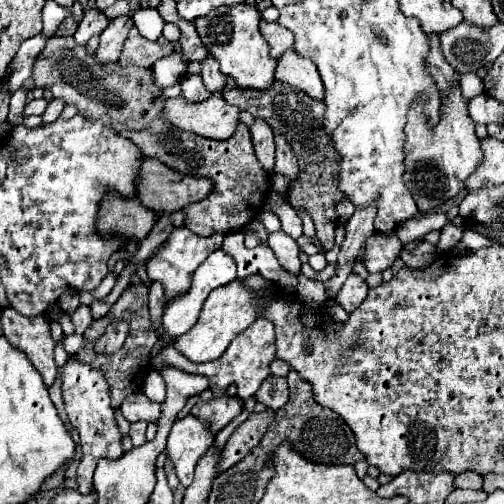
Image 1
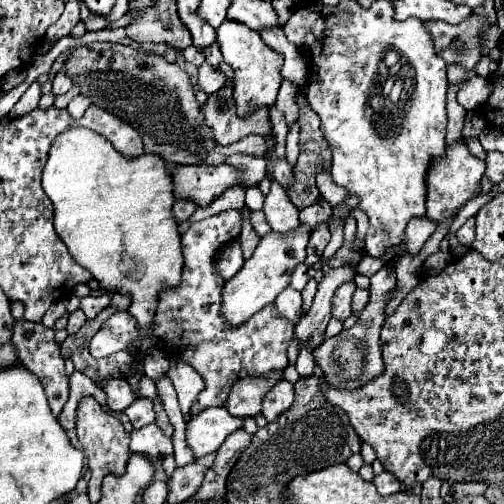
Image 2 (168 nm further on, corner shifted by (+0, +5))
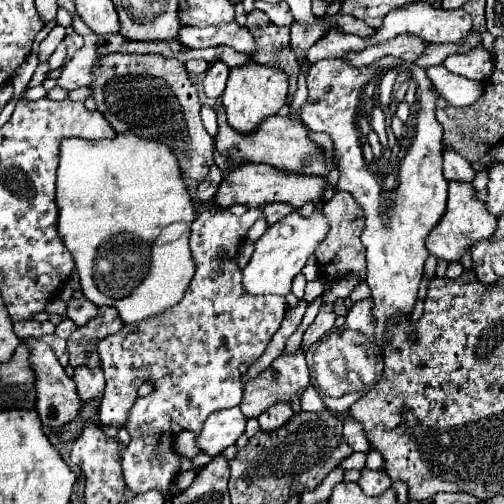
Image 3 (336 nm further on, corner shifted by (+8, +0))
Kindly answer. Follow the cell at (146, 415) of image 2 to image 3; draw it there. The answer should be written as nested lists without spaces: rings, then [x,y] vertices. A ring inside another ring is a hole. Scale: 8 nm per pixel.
[[[250,208],[242,216],[234,216],[228,210],[202,212],[192,222],[192,232],[190,232],[190,250],[196,264],[196,274],[180,304],[174,304],[172,308],[164,310],[160,316],[152,320],[124,325],[124,336],[120,330],[118,334],[110,334],[96,344],[96,352],[99,354],[106,382],[104,398],[100,402],[100,422],[106,426],[122,428],[128,416],[124,428],[132,436],[132,442],[124,450],[121,463],[126,486],[134,494],[160,490],[166,500],[172,496],[168,486],[180,470],[180,456],[172,452],[170,442],[174,439],[174,432],[170,430],[168,422],[174,420],[180,424],[180,428],[196,432],[212,412],[238,406],[243,394],[238,367],[240,364],[248,364],[248,366],[254,364],[262,356],[274,332],[280,328],[280,322],[286,312],[286,300],[282,296],[248,298],[244,296],[244,290],[240,290],[242,272],[236,264],[236,254],[240,242],[246,238],[246,232],[252,228],[258,216],[260,216],[258,208],[256,210]],[[142,382],[154,384],[154,392],[146,398],[136,396],[136,390],[140,388]]]

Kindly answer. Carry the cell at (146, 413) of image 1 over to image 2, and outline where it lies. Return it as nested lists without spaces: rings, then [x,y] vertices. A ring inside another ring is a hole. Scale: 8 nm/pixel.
[[[104,379],[104,383],[96,383],[106,393],[106,403],[112,411],[124,411],[136,397],[126,379]]]

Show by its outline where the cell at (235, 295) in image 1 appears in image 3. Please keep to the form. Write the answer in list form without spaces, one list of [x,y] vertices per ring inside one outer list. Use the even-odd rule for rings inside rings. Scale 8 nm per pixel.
[[[292,212],[284,220],[268,226],[264,236],[256,240],[256,250],[242,270],[242,288],[248,296],[258,294],[290,294],[292,278],[304,268],[308,256],[316,250],[316,244],[326,236],[328,220],[324,220],[322,212],[314,212],[310,218],[302,218]]]

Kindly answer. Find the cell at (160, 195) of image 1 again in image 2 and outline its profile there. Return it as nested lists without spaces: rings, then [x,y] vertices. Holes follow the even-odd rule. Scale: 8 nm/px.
[[[180,165],[172,171],[174,179],[174,195],[176,199],[192,199],[200,207],[210,205],[214,199],[218,199],[224,191],[244,185],[242,171],[230,167],[230,165]]]

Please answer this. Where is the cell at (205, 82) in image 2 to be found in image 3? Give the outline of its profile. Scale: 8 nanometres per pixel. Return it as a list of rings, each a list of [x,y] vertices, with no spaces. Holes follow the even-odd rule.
[[[214,62],[206,74],[204,74],[204,82],[202,82],[202,88],[204,88],[204,94],[208,98],[218,98],[224,88],[226,88],[226,80],[228,80],[228,72],[230,68],[224,64],[224,62]]]

